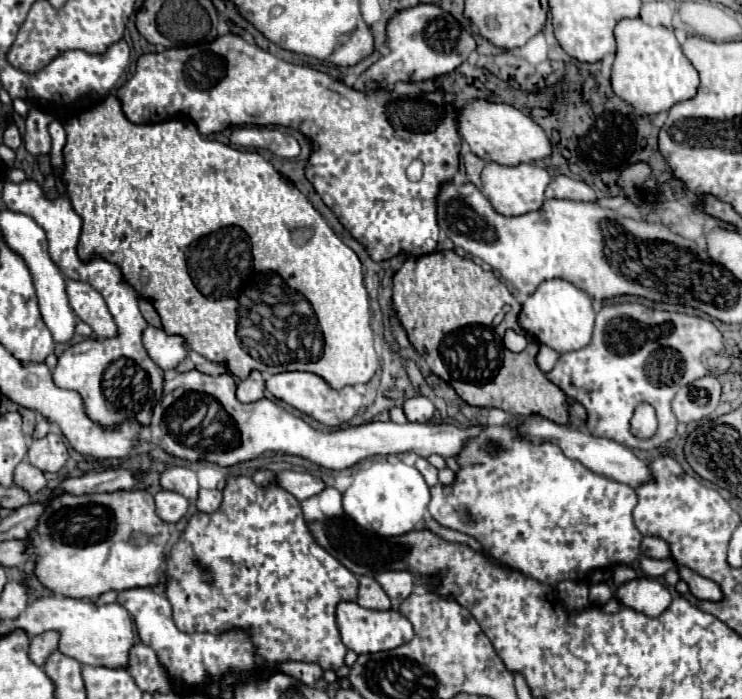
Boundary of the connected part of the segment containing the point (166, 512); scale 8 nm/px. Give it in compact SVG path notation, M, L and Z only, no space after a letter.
M159 491L155 495L155 507L157 507L157 515L163 521L177 523L187 513L189 501L175 491Z

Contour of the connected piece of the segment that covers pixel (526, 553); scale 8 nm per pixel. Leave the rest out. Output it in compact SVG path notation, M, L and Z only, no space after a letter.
M489 425L483 435L467 445L457 461L461 465L457 483L435 485L431 489L429 513L443 527L475 537L483 549L503 565L555 587L565 579L577 581L587 569L631 565L639 557L643 535L633 523L633 509L637 503L635 491L625 483L595 475L579 461L565 457L559 447L551 443L533 445L519 439L513 427Z

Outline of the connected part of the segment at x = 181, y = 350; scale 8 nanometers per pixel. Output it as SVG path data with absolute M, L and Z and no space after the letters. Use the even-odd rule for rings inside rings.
M147 327L143 333L143 345L149 357L163 369L173 371L187 355L187 343L181 335L167 335L163 329Z

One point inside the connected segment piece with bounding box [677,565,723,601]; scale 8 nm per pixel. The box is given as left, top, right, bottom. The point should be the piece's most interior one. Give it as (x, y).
(705, 589)

